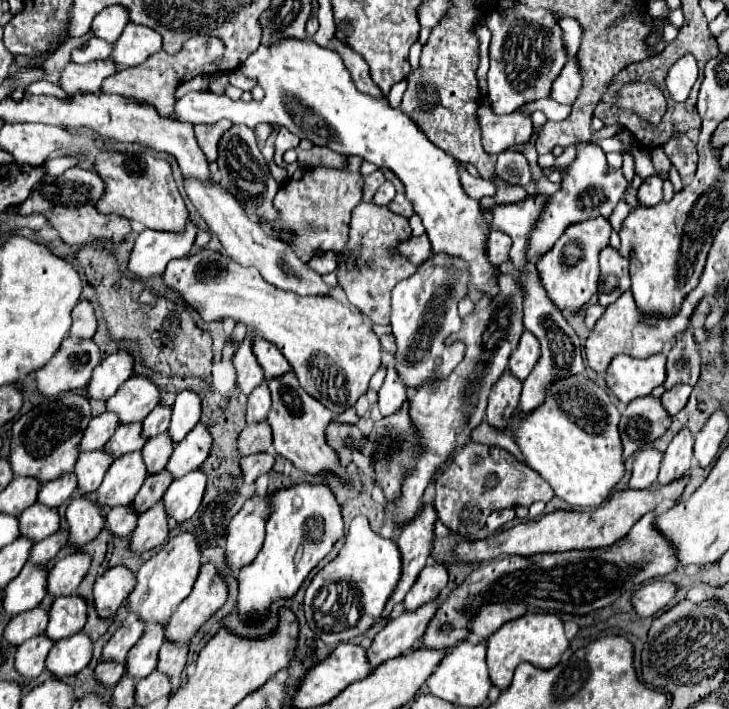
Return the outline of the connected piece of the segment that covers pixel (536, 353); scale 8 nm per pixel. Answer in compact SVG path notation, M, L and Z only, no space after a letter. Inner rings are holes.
M523 332L521 342L517 346L517 350L513 350L511 358L509 358L509 370L513 370L513 374L521 380L525 380L529 376L529 372L533 370L535 362L541 356L541 346L537 342L537 338L533 338L531 332Z

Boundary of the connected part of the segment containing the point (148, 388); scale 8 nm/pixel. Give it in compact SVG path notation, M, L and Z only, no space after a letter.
M131 376L113 398L107 400L107 410L119 416L119 424L143 422L145 416L159 404L157 386L145 376Z

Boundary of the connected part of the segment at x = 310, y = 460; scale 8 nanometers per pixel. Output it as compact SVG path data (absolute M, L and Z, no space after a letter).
M287 372L277 378L267 378L265 382L267 382L267 388L271 390L271 398L273 398L267 422L271 422L275 452L281 454L283 458L291 460L303 472L311 472L311 474L333 472L333 474L341 476L343 480L347 480L345 468L339 464L337 454L325 442L325 428L331 422L333 412L329 408L325 408L319 400L315 400L311 394L301 390L297 376L293 372Z

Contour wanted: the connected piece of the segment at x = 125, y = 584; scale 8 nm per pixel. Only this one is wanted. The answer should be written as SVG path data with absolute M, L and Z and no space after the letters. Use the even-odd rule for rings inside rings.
M115 566L97 578L93 586L95 610L101 618L111 618L125 602L125 594L133 590L133 572L125 566Z

